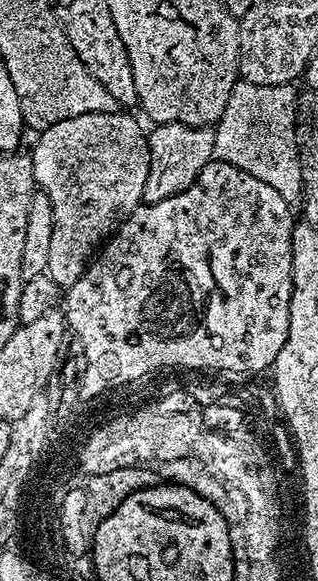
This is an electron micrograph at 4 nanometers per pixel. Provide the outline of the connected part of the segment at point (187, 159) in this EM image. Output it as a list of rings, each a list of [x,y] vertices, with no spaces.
[[[180,122],[156,124],[147,131],[148,171],[146,172],[146,188],[144,202],[151,204],[167,198],[174,198],[190,184],[213,161],[212,149],[217,149],[218,134],[215,129],[196,126],[183,126]]]

